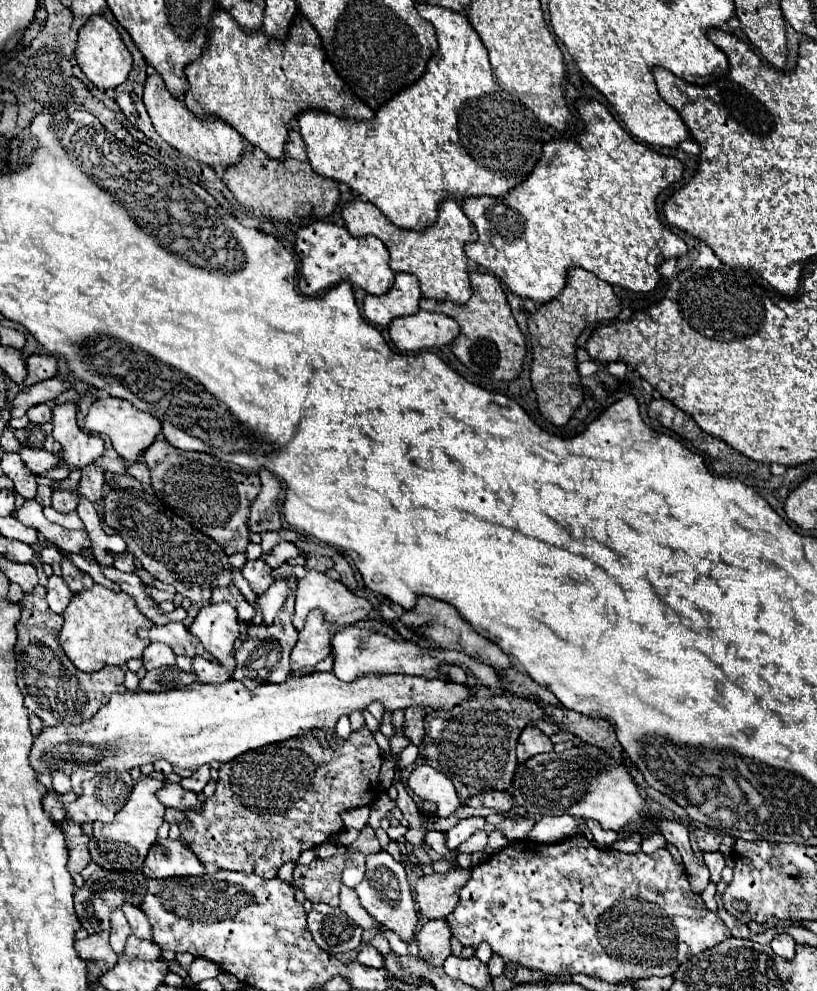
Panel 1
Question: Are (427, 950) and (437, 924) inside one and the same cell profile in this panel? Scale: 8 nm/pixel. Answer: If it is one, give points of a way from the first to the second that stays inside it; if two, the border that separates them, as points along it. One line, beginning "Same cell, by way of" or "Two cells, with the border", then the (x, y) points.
Same cell, by way of (439, 934)

